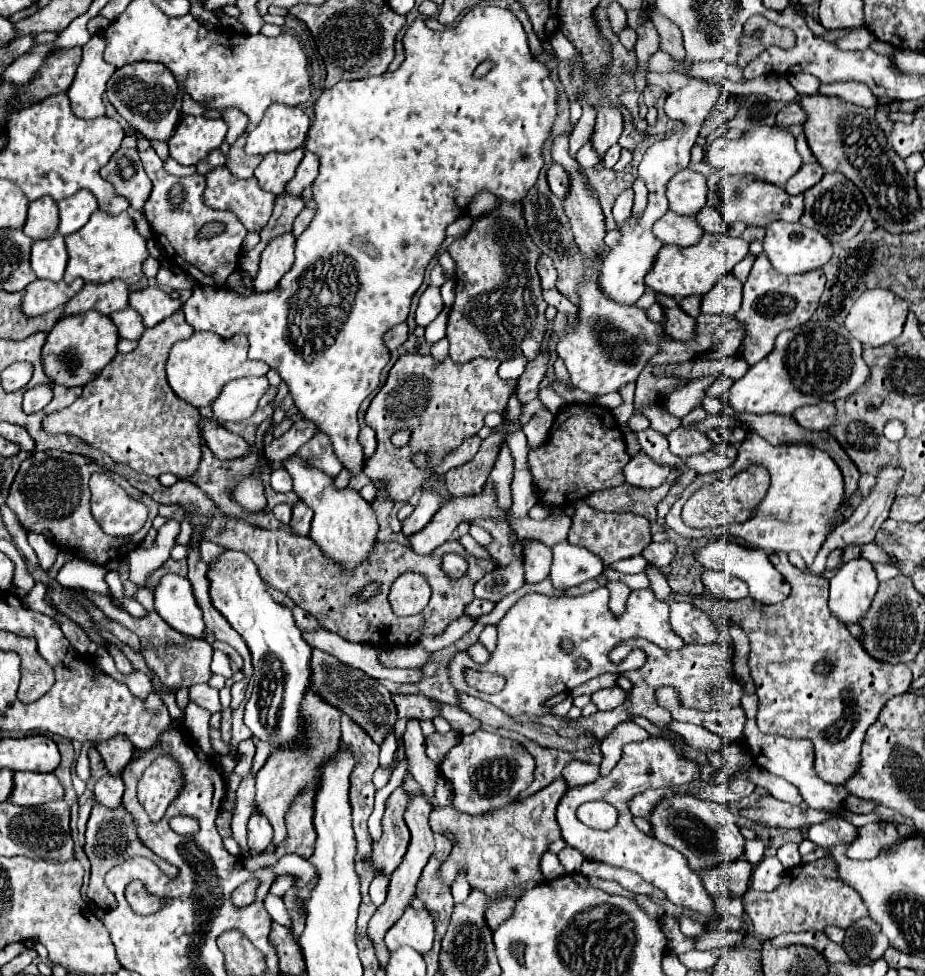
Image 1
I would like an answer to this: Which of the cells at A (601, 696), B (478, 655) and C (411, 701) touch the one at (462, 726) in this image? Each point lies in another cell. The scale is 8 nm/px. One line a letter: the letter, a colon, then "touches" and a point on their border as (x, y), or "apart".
A: apart
B: apart
C: touches (437, 708)

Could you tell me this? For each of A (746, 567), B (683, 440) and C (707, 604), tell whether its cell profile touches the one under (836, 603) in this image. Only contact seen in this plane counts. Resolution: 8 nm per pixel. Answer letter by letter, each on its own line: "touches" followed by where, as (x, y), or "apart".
A: apart
B: apart
C: touches (829, 609)

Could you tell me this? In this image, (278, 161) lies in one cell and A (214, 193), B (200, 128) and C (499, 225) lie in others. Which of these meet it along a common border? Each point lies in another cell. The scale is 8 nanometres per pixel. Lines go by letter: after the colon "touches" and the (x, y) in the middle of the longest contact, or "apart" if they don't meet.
A: touches (262, 187)
B: apart
C: apart

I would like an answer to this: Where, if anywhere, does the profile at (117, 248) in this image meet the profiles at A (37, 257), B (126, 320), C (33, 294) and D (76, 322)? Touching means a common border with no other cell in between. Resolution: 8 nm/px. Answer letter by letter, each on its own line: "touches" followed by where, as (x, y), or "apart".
A: touches (67, 257)
B: apart
C: touches (75, 279)
D: apart

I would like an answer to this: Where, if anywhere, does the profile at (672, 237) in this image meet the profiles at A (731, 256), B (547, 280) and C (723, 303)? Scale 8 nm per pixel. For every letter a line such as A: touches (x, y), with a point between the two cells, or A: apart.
A: touches (687, 245)
B: apart
C: apart

